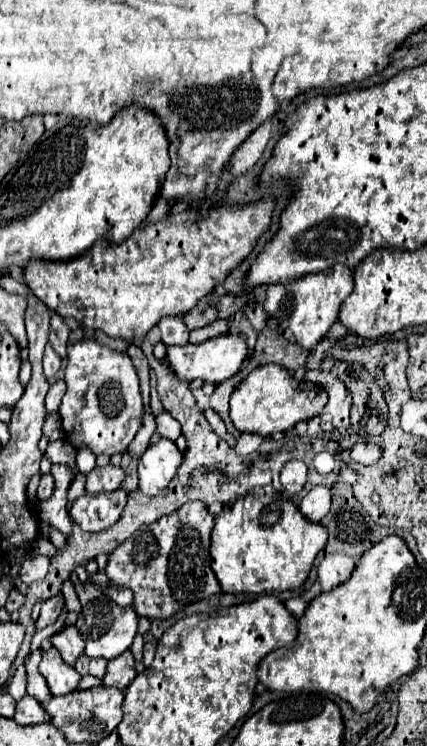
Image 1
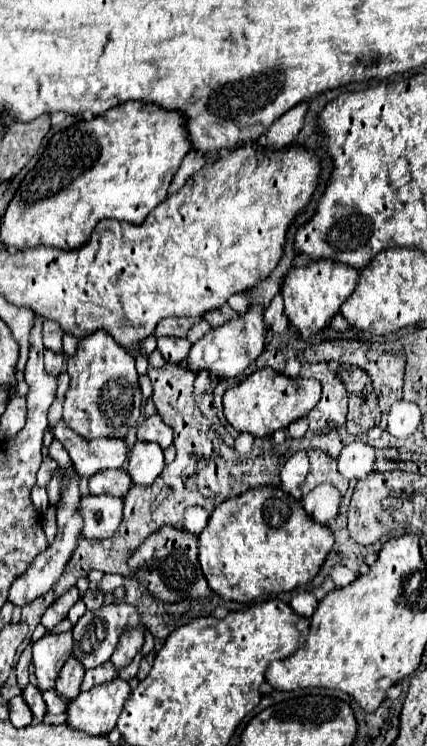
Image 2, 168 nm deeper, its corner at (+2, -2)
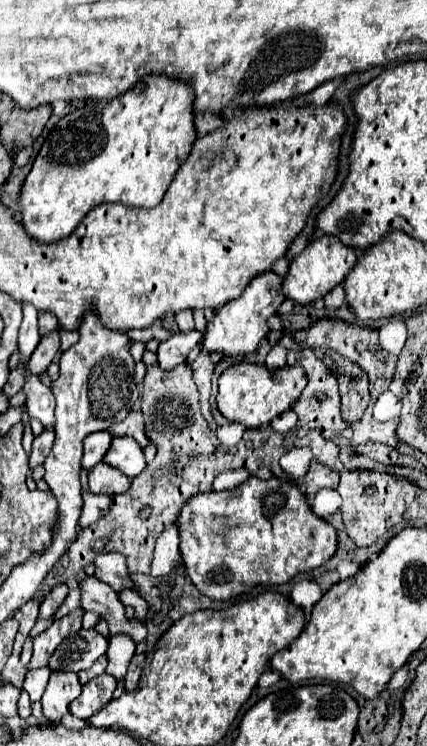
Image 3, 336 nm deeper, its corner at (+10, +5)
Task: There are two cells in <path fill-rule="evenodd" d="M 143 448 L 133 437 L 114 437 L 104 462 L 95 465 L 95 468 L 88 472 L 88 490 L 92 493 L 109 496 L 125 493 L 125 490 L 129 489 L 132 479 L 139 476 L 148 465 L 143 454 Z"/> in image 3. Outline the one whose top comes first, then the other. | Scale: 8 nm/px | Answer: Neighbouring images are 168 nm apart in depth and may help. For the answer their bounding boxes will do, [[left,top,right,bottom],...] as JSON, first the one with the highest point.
[[104,437,148,479],[88,462,132,495]]

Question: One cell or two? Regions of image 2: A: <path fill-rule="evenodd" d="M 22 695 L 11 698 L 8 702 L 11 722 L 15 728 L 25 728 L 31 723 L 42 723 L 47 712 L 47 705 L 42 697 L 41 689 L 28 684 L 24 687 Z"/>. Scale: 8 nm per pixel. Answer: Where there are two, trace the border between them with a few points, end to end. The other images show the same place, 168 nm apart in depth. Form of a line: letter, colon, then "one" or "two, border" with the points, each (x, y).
A: two, border (22, 695), (28, 708), (35, 721)

